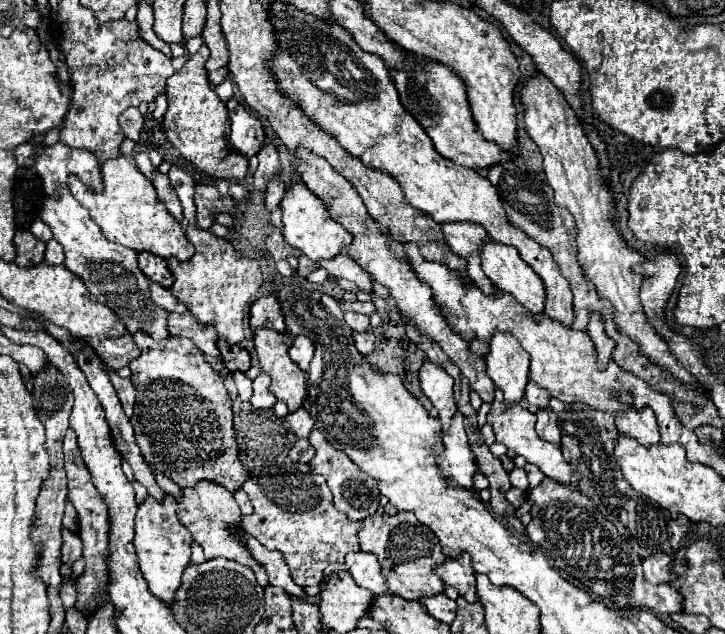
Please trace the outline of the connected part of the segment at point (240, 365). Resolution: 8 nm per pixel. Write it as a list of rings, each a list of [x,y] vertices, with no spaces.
[[[224,339],[218,341],[218,349],[220,349],[220,355],[222,355],[222,361],[224,365],[234,373],[234,371],[248,371],[250,369],[250,353],[240,347],[240,345],[234,345],[230,347]]]

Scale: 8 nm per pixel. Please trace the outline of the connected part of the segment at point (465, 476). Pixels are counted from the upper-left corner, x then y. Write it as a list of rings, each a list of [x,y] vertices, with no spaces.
[[[460,411],[454,413],[450,429],[442,433],[442,443],[444,451],[438,455],[438,463],[444,475],[448,475],[452,483],[472,489],[472,477],[478,467],[474,463],[474,455],[466,439],[464,415]]]

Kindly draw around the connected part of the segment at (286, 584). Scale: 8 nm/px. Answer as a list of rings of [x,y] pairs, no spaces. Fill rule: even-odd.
[[[238,531],[238,535],[244,539],[246,547],[252,551],[252,555],[256,557],[256,561],[260,565],[264,565],[268,577],[270,577],[270,585],[276,585],[276,587],[282,587],[284,591],[288,591],[288,595],[294,595],[306,603],[312,603],[312,605],[318,605],[320,603],[320,595],[316,597],[310,597],[304,593],[302,587],[298,587],[292,577],[290,577],[290,571],[288,571],[288,565],[284,563],[282,555],[278,551],[268,551],[264,549],[264,545],[260,545],[256,539],[252,539],[250,535],[246,535],[244,531]]]

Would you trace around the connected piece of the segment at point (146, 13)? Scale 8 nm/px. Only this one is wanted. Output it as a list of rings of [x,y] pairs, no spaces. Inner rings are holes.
[[[140,3],[136,21],[138,21],[138,27],[140,27],[142,39],[144,39],[144,41],[148,41],[154,49],[162,51],[168,59],[172,59],[170,45],[168,45],[168,43],[164,43],[162,39],[158,39],[158,37],[156,37],[156,33],[154,33],[154,29],[152,29],[152,25],[154,25],[154,11],[152,11],[152,3]]]

